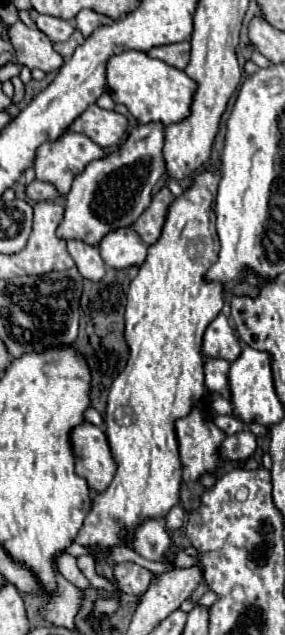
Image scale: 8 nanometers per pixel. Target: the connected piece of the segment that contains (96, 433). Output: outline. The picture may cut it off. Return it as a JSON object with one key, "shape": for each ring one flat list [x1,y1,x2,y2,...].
{"shape":[[84,420,72,428,70,444,76,462,76,474,82,476,96,492,108,488,110,480,114,478,114,458,110,456,104,430]]}

